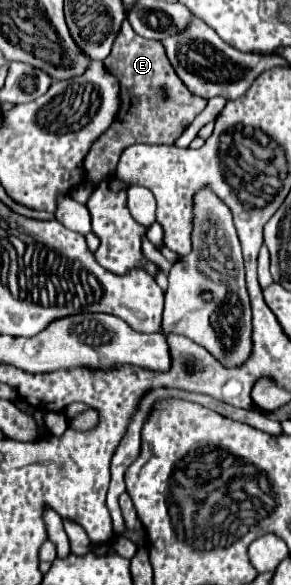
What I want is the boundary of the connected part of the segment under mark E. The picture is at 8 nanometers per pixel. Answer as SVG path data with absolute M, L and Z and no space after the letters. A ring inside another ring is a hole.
M124 21L122 23L122 29L112 45L112 53L104 59L104 67L108 73L112 73L118 83L120 83L120 101L122 101L122 109L116 117L116 121L110 125L110 129L92 145L88 157L86 157L86 165L84 170L86 178L93 184L98 184L106 177L112 175L116 171L118 165L118 159L122 155L122 151L126 147L130 147L132 143L174 143L182 131L194 121L194 117L206 107L206 101L202 97L194 97L186 85L182 81L178 81L178 75L174 73L168 57L166 57L166 51L162 49L162 43L160 41L150 41L150 39L144 39L144 37L138 37L130 25L130 21ZM160 87L166 87L166 93L168 97L164 99L160 95Z

